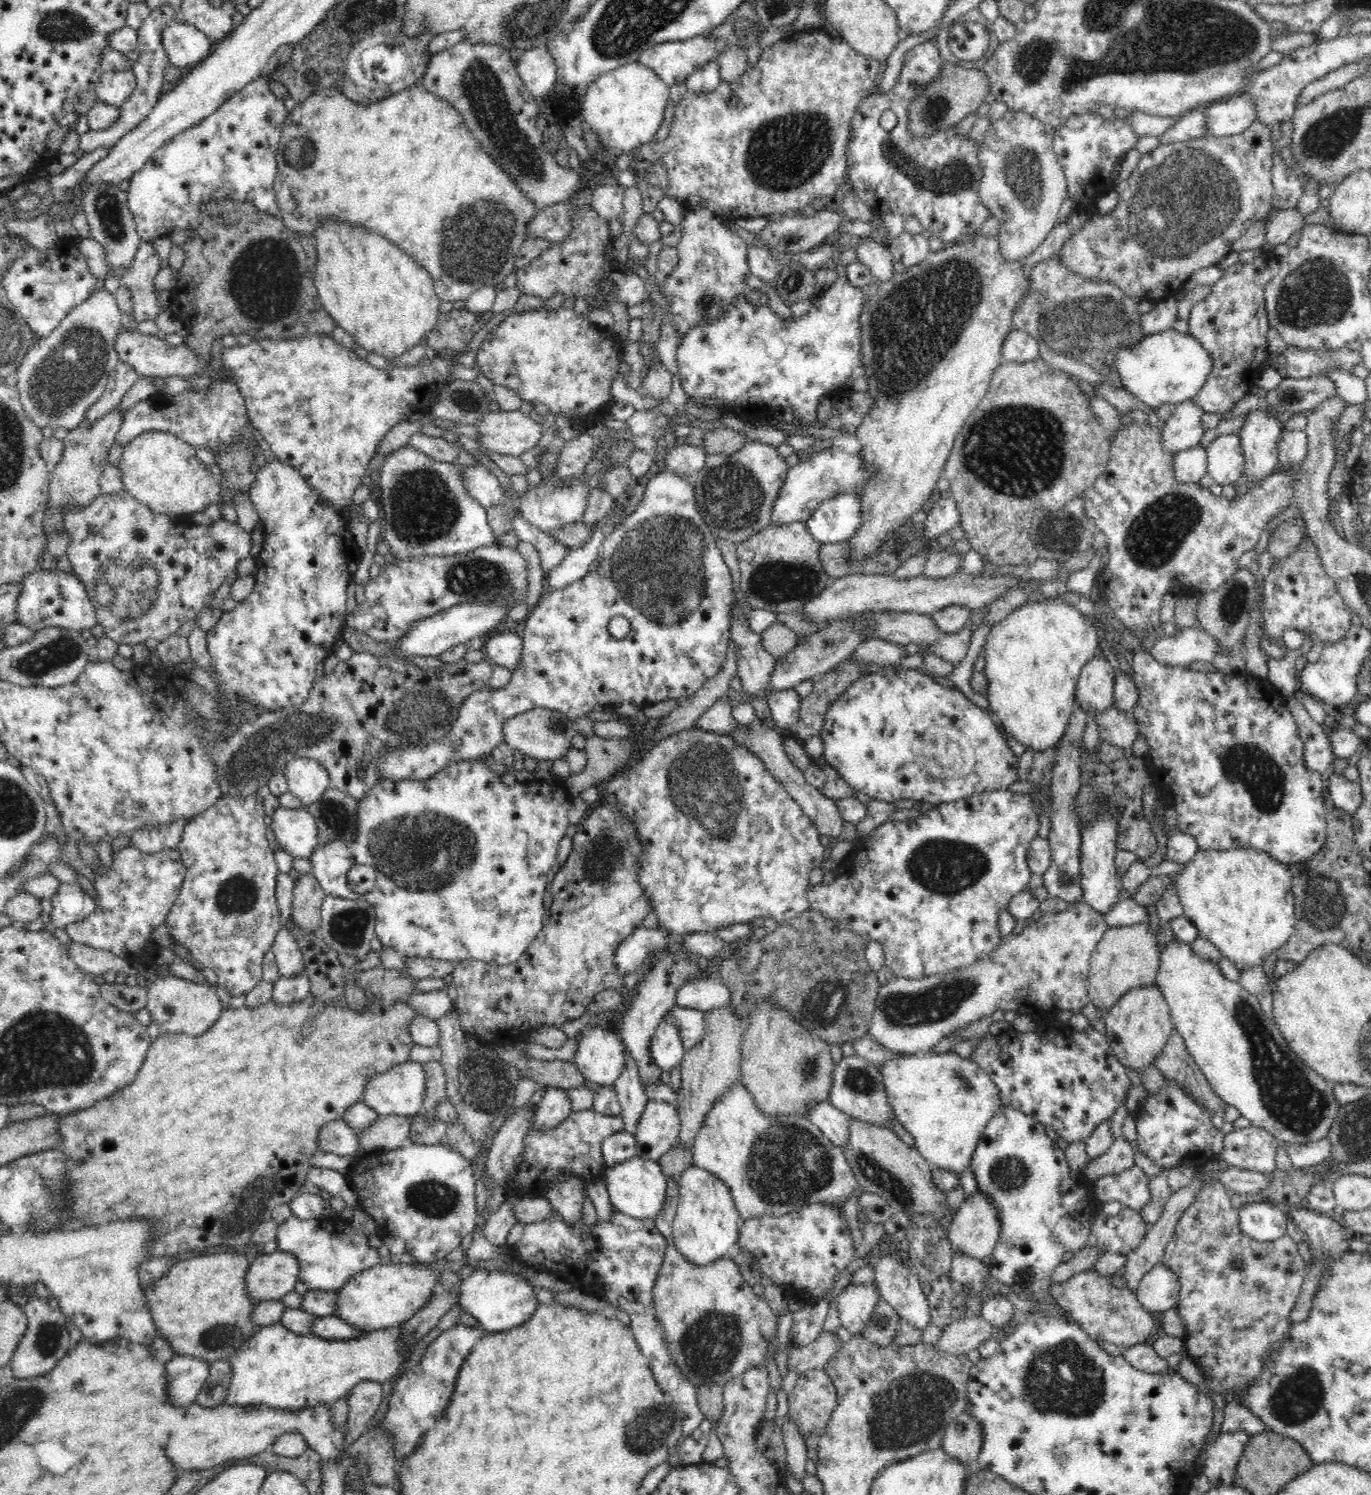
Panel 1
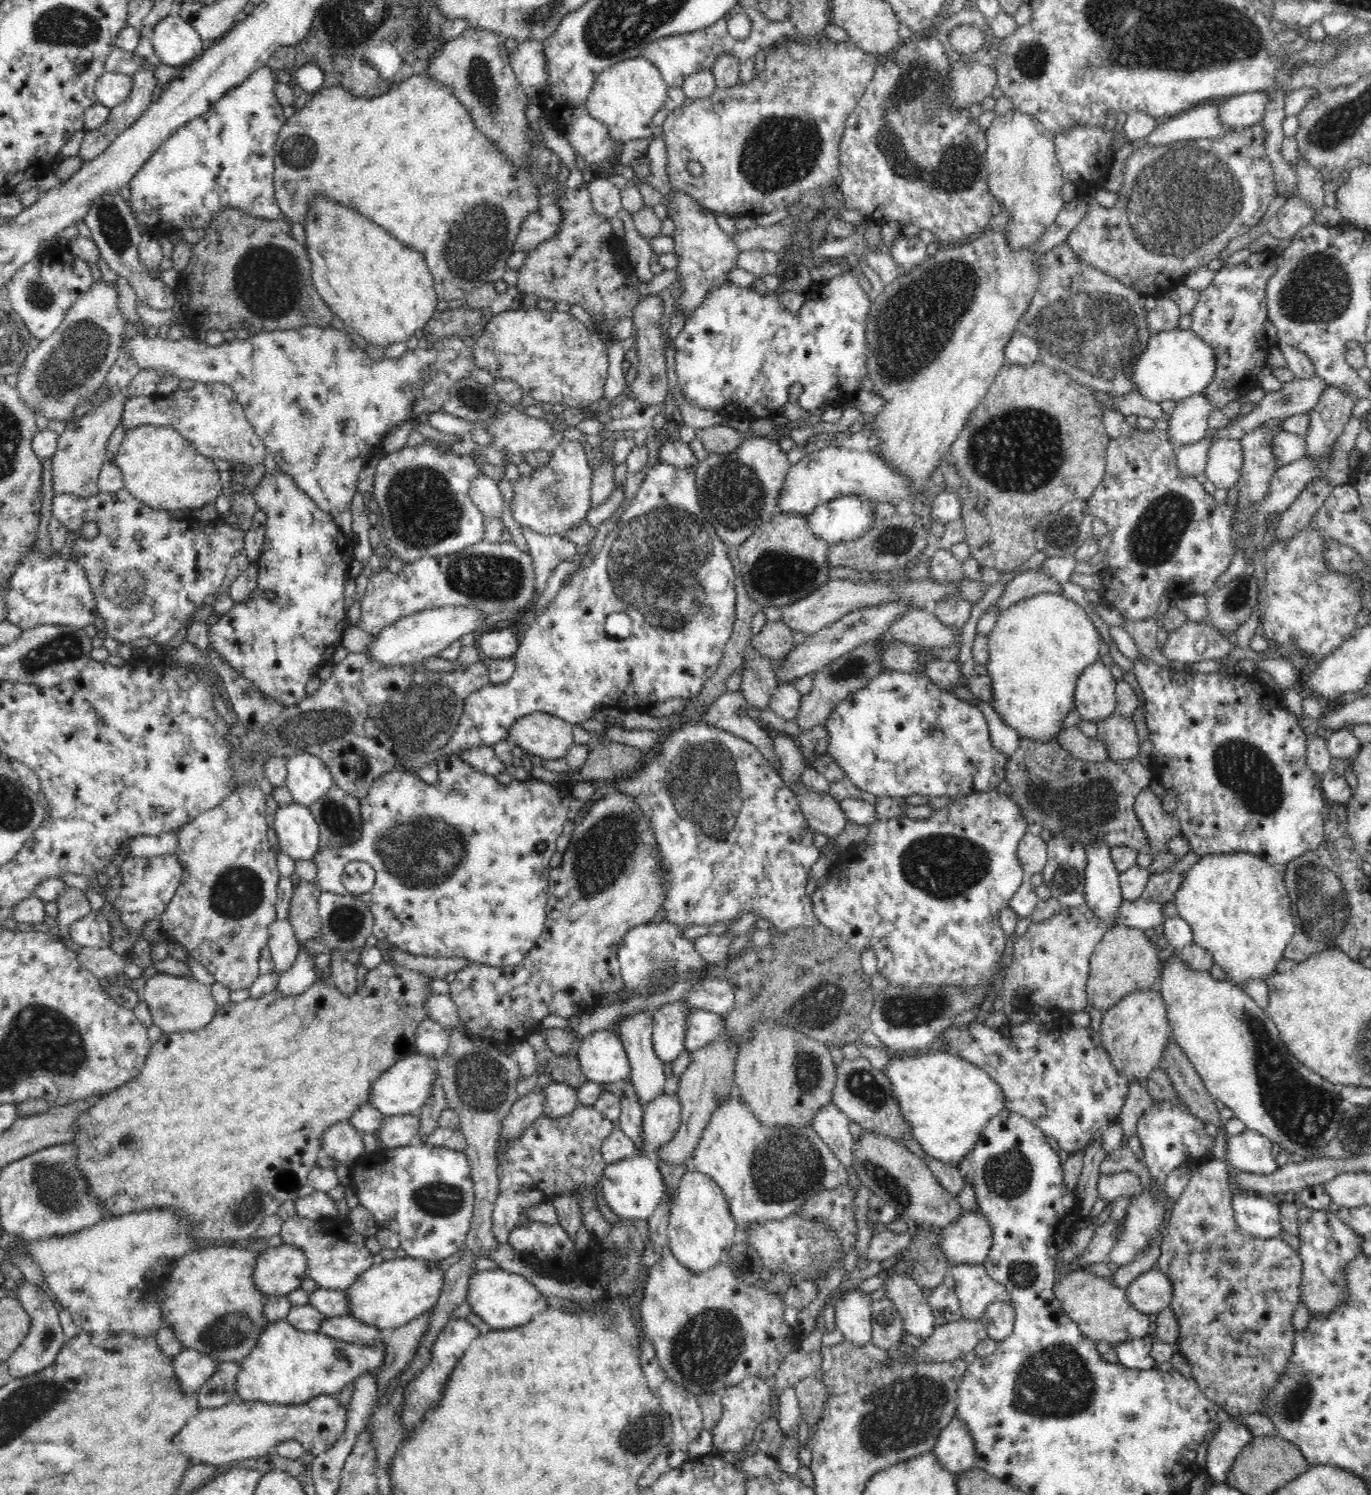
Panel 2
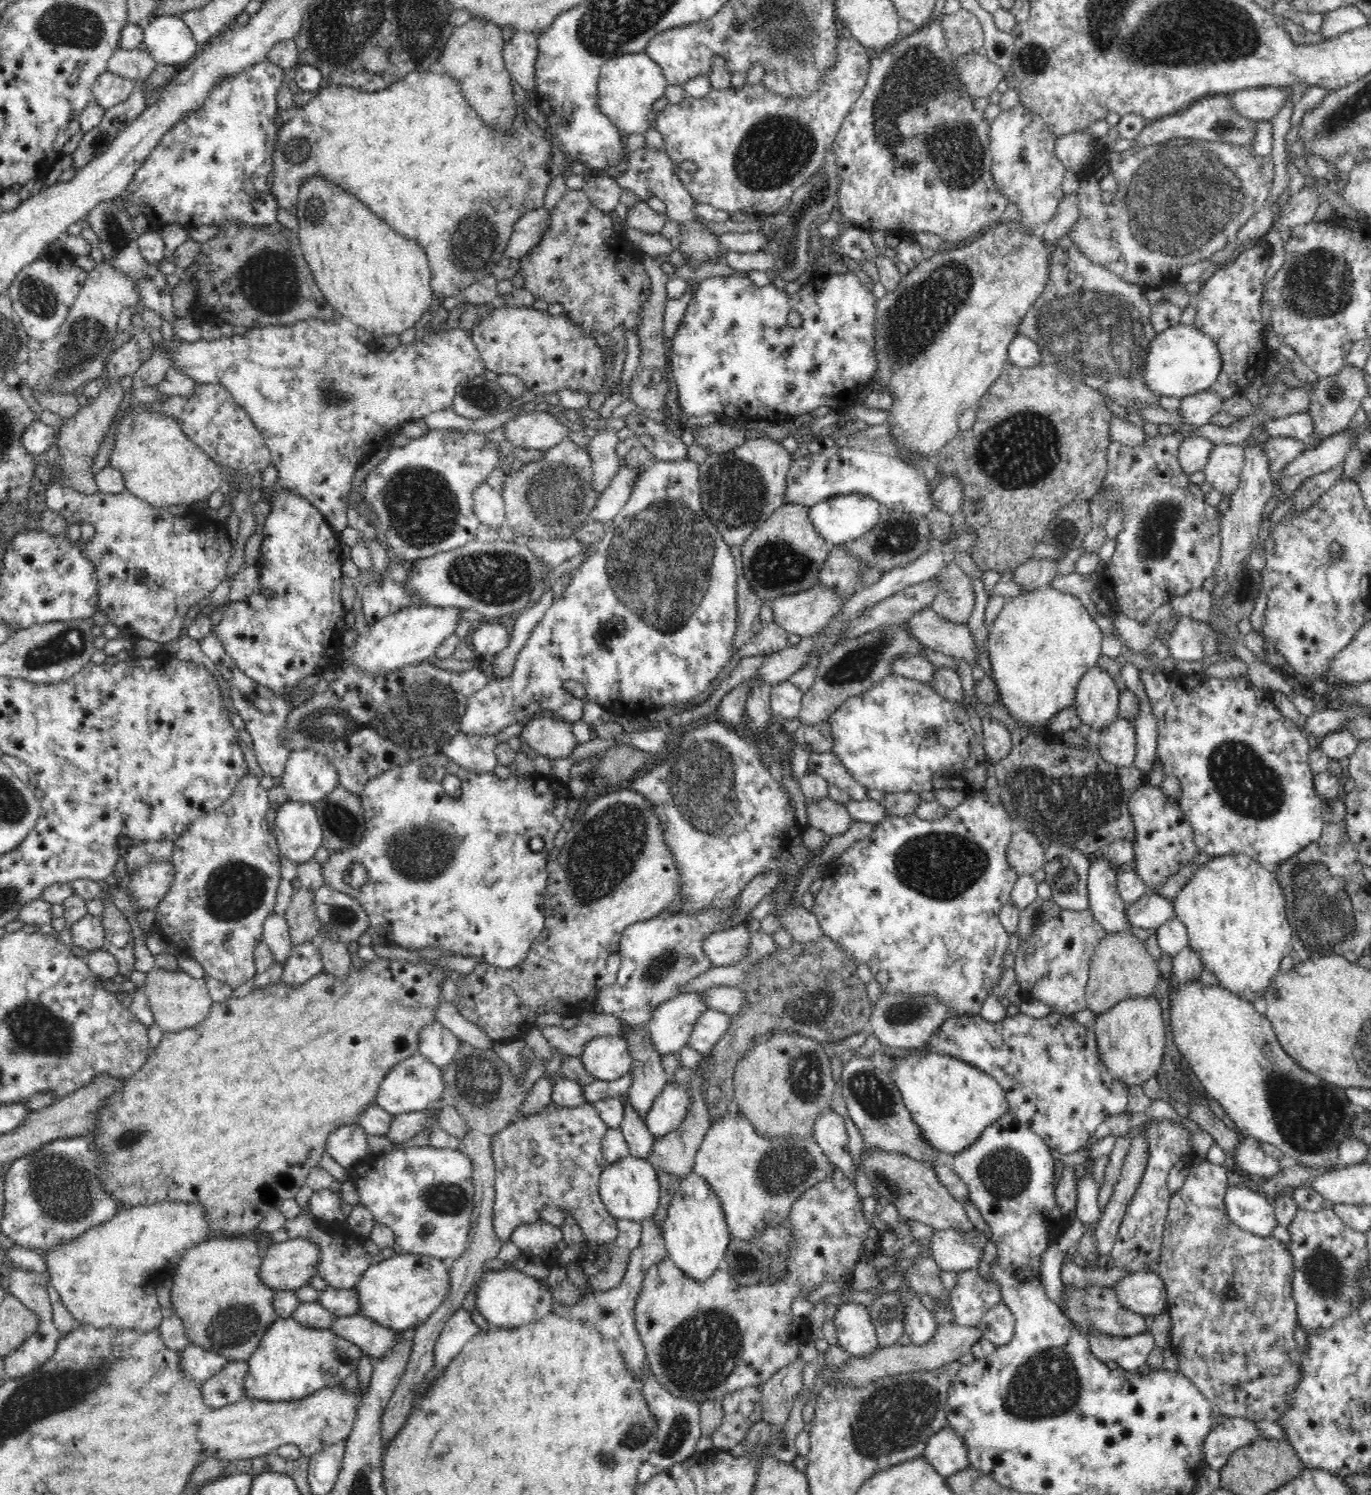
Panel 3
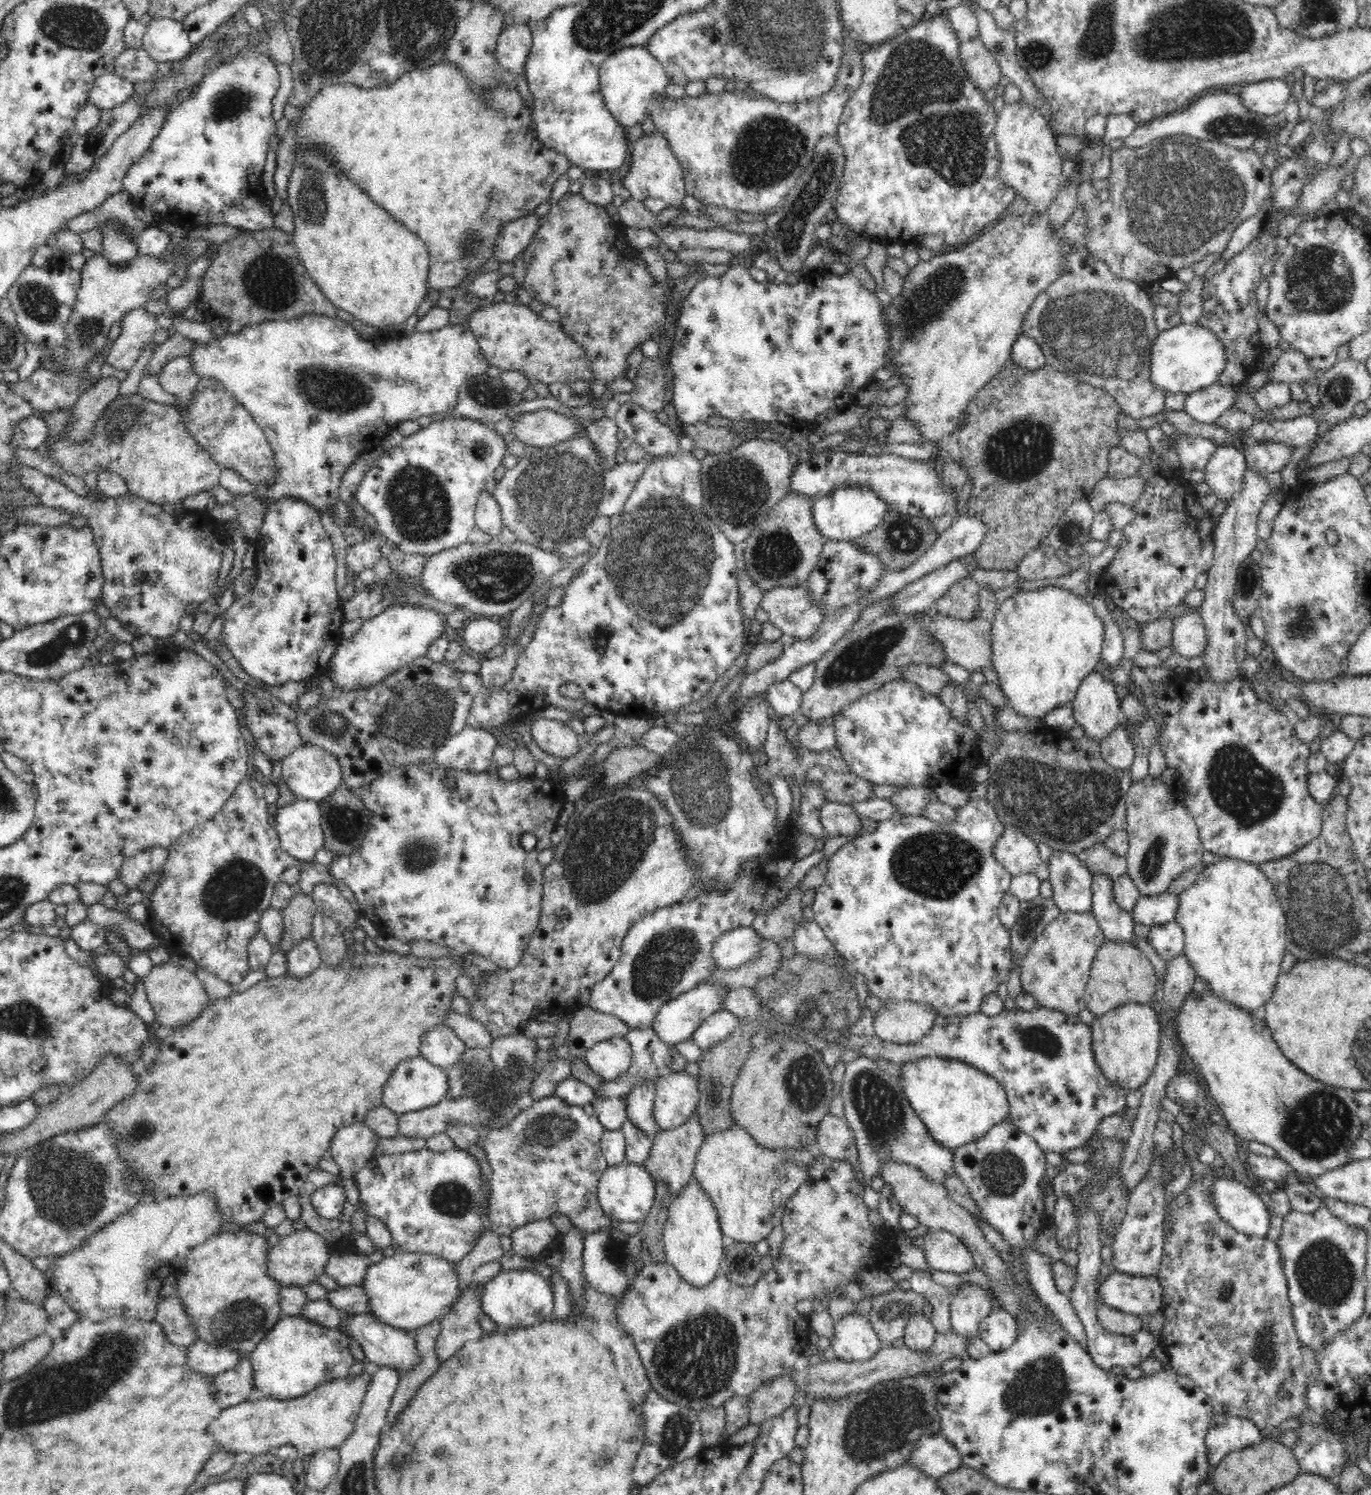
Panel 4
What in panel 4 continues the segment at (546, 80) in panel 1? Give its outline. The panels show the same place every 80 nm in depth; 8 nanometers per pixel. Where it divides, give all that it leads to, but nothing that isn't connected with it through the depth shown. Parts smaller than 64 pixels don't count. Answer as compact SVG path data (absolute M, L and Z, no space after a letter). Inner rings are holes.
M512 23L501 30L493 54L502 69L508 69L513 74L525 74L524 63L531 46L529 26Z

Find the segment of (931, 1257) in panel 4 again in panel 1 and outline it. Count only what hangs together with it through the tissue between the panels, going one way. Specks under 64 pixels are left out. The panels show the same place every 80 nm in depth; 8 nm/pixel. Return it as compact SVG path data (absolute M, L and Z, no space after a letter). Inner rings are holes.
M977 1191L959 1207L947 1237L955 1254L973 1256L983 1261L992 1254L1000 1234L1000 1217L993 1202Z

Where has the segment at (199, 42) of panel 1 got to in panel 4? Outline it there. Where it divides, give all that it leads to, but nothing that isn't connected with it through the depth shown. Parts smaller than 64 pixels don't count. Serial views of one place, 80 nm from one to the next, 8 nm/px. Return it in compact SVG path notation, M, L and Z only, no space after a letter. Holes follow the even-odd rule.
M170 18L152 19L146 28L143 47L158 62L178 63L193 51L183 23Z

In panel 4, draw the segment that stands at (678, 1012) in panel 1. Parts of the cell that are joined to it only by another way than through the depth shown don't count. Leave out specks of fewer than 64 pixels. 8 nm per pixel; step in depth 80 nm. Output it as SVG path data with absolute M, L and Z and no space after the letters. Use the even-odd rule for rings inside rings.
M722 1008L706 1018L691 1037L694 1043L705 1052L718 1042L726 1040L738 1026L740 1026L740 1018Z

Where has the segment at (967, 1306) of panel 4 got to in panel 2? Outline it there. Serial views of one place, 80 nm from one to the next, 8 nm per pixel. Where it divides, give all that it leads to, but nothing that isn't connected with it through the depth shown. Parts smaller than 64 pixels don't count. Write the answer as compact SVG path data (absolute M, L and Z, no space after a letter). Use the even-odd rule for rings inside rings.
M952 1264L950 1274L956 1280L955 1294L966 1320L979 1320L991 1302L1008 1301L1006 1288L995 1282L982 1264Z

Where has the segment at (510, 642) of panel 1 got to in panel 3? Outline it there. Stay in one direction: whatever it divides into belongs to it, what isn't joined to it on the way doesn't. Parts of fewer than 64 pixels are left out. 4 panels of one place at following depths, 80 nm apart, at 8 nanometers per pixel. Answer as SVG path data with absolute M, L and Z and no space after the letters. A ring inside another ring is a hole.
M485 621L479 622L479 626L470 631L472 638L472 648L477 654L496 655L501 650L504 650L509 645L508 630L500 623L488 623Z

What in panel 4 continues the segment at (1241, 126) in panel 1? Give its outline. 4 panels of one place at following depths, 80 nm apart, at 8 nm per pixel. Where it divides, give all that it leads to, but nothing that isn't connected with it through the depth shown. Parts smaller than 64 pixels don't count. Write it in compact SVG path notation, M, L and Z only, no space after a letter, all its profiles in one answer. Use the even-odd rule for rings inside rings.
M1266 79L1247 84L1239 95L1248 111L1271 115L1284 111L1290 100L1291 87L1284 79Z

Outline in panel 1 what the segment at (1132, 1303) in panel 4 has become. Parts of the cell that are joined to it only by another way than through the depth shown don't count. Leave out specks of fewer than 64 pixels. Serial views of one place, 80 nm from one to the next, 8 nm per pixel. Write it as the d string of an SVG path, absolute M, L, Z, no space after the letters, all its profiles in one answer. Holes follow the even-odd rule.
M1161 1263L1142 1277L1135 1294L1146 1310L1164 1312L1177 1306L1180 1286L1177 1274Z

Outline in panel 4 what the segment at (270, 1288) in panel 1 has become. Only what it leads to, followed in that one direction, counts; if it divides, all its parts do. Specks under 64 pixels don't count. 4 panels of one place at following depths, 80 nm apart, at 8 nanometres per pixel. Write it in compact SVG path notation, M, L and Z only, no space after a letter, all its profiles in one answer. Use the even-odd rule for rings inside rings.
M310 1228L294 1229L288 1236L280 1238L268 1252L268 1275L279 1283L279 1286L304 1287L316 1281L325 1273L326 1262L330 1258L328 1244L322 1235Z

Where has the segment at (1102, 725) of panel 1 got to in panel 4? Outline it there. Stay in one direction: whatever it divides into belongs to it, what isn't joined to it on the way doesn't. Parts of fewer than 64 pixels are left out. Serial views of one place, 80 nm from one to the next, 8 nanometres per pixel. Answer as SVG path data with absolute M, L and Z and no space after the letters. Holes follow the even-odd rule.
M1118 724L1112 735L1099 743L1103 759L1116 770L1130 770L1136 755L1136 745L1128 737L1125 726Z

